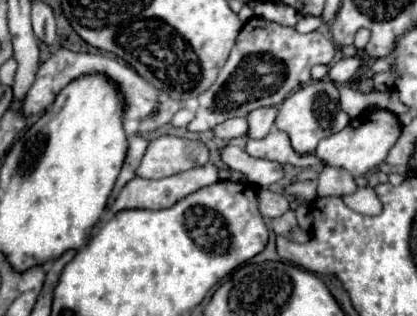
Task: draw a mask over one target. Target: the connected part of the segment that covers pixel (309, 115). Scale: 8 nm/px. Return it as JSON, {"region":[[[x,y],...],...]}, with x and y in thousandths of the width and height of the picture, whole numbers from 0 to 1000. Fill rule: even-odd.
{"region":[[[770,250],[770,256],[746,256],[741,269],[712,282],[703,301],[693,301],[674,332],[669,332],[669,364],[659,377],[659,396],[683,415],[698,440],[698,459],[712,484],[751,484],[760,453],[789,427],[813,421],[832,389],[842,389],[847,370],[837,370],[813,326],[813,282],[794,250]]]}

